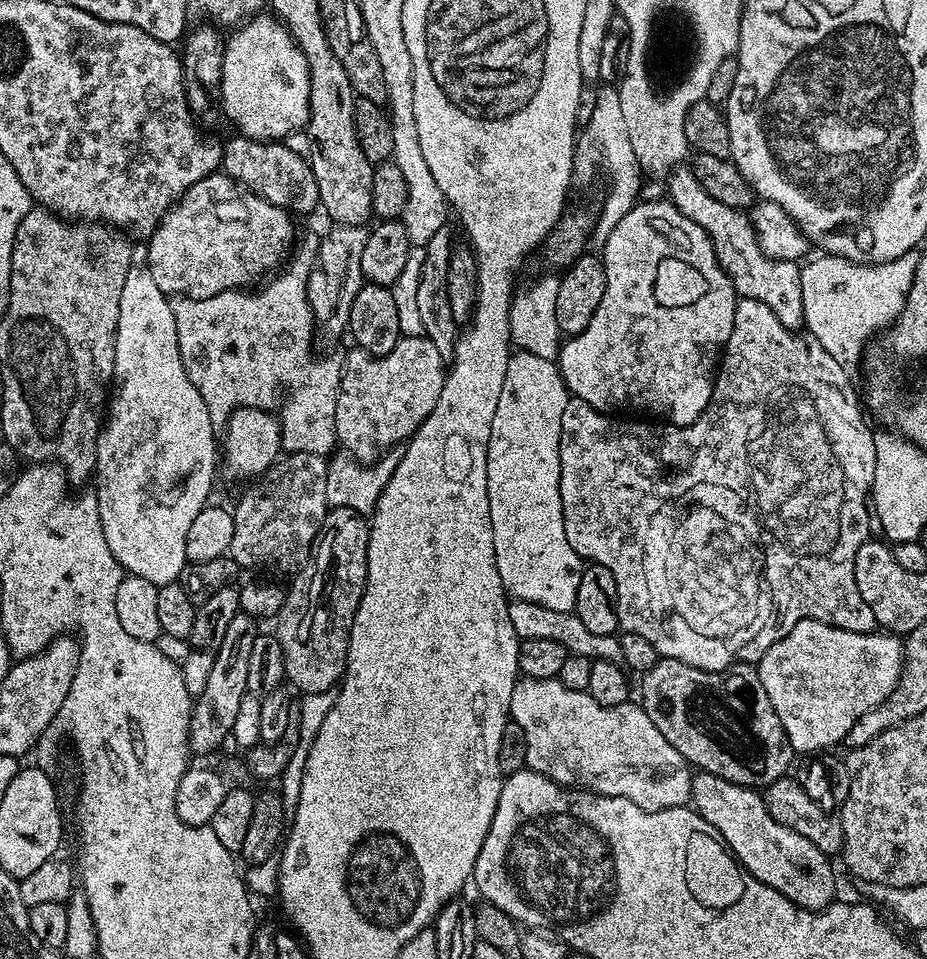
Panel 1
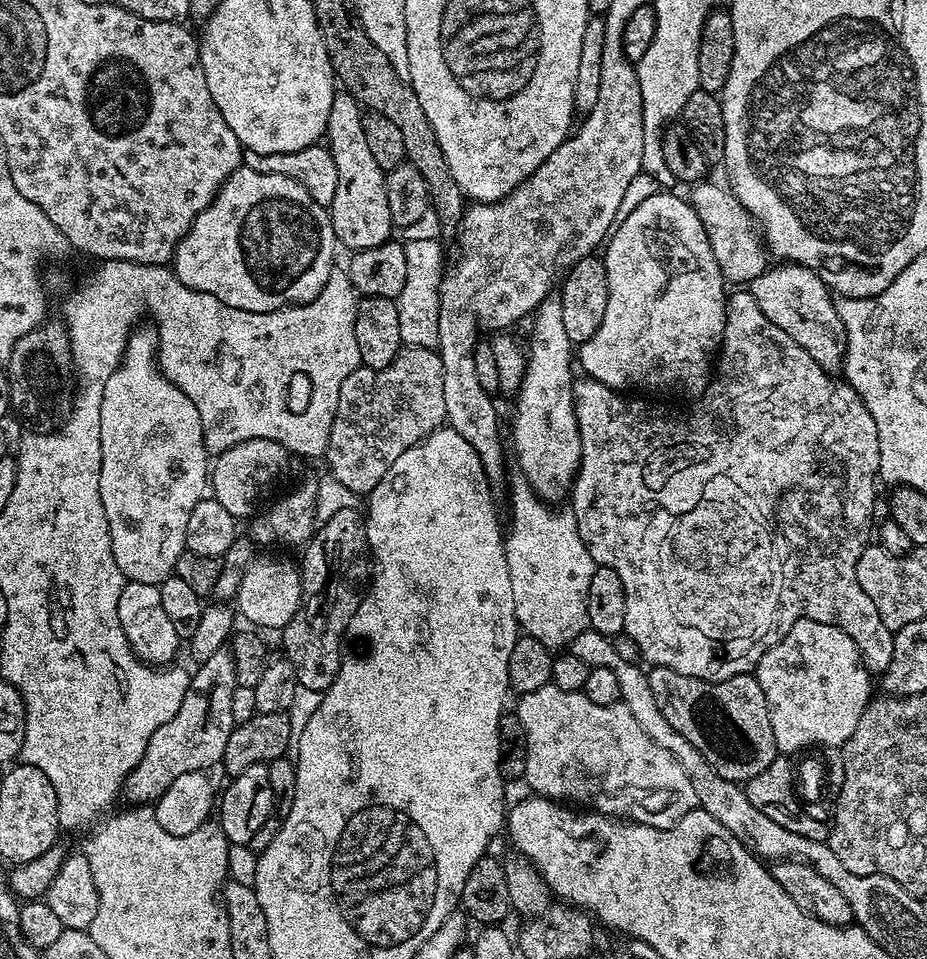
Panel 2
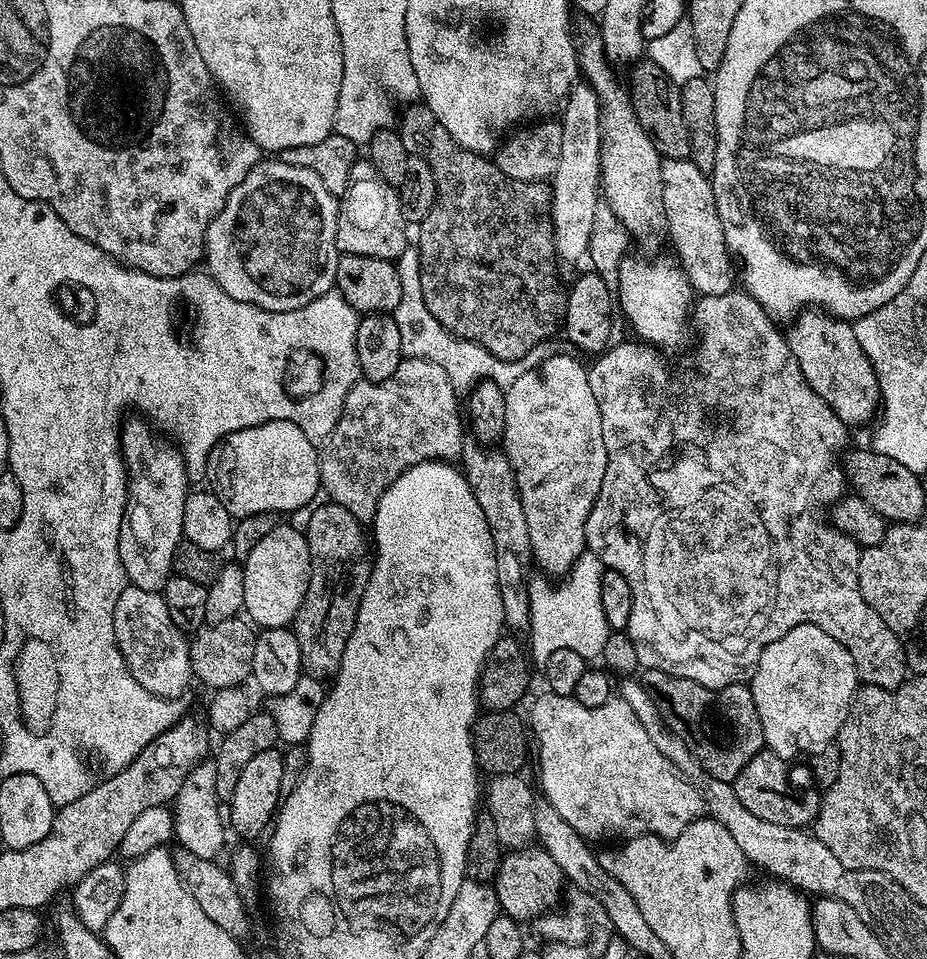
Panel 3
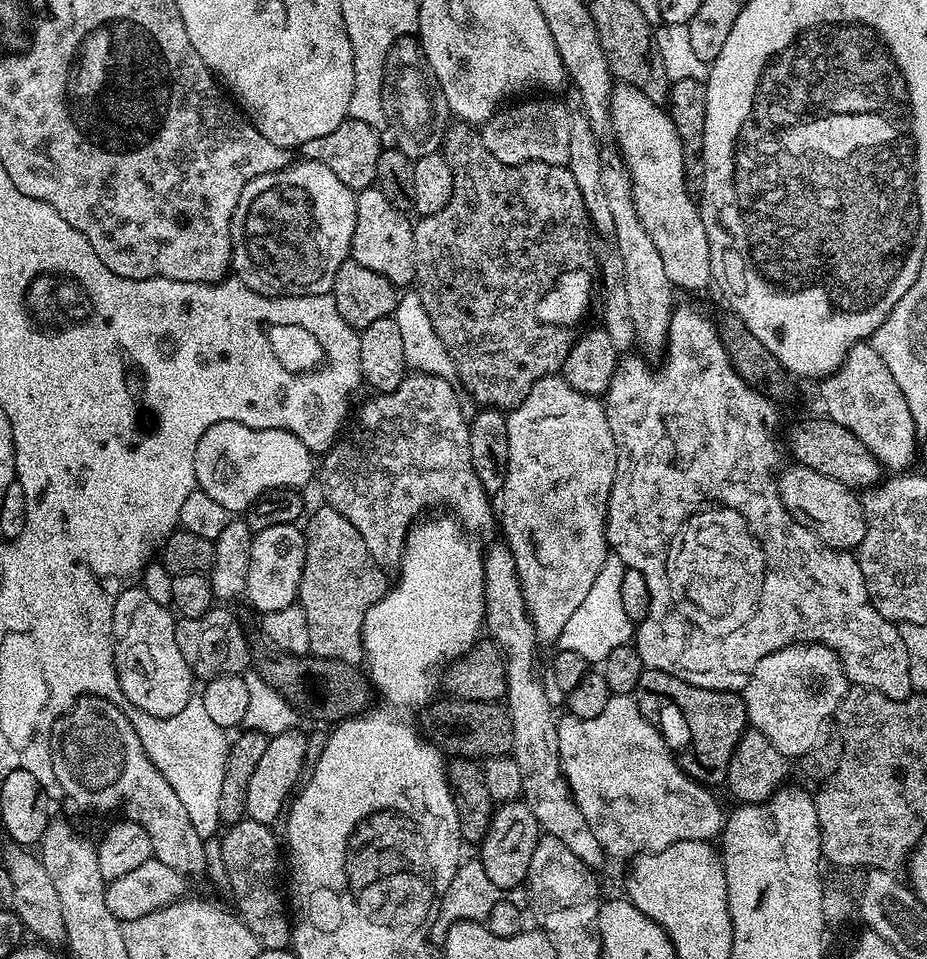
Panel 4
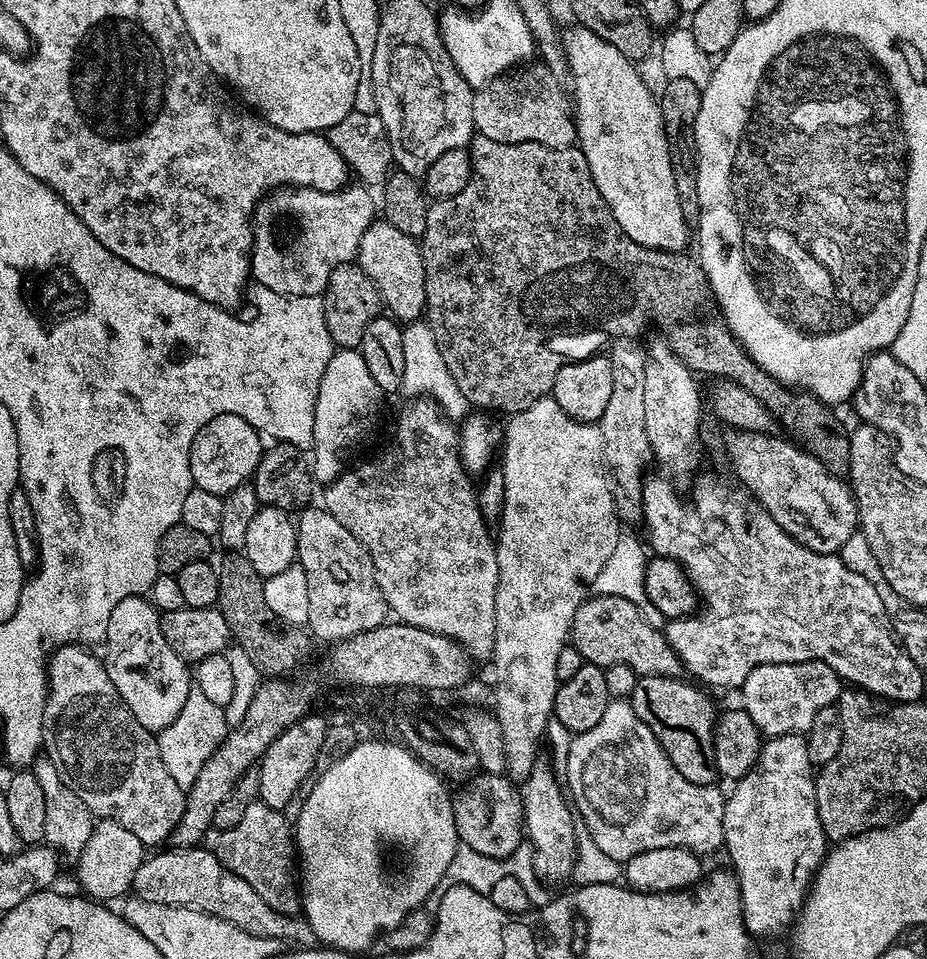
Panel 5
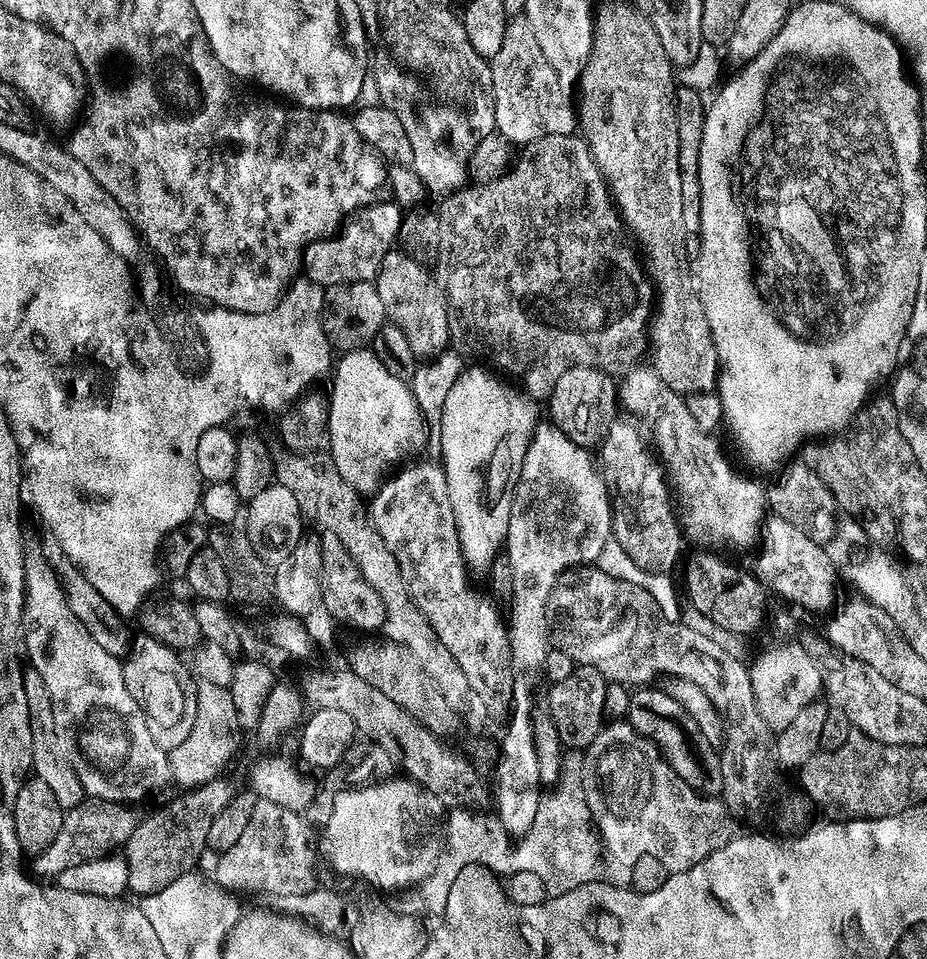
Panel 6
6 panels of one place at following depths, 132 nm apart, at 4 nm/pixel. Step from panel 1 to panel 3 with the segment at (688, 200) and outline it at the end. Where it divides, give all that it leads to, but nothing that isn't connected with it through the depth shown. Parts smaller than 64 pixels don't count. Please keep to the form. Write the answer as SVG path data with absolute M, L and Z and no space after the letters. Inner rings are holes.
M805 310L787 325L786 335L790 350L794 358L798 358L798 366L802 366L802 374L814 394L818 394L844 424L871 425L880 408L880 387L874 366L858 343L852 324L823 310Z

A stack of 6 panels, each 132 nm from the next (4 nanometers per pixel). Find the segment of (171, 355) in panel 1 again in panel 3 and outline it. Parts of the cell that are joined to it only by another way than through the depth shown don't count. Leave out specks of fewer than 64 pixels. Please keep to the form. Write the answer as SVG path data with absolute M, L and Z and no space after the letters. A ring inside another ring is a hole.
M127 419L120 429L120 454L124 457L125 468L128 469L128 505L124 508L124 520L120 523L118 554L122 558L122 566L131 587L163 593L169 576L173 575L174 550L180 545L184 535L183 511L190 491L188 466L183 452L171 439L157 434L147 419L136 419L140 420Z

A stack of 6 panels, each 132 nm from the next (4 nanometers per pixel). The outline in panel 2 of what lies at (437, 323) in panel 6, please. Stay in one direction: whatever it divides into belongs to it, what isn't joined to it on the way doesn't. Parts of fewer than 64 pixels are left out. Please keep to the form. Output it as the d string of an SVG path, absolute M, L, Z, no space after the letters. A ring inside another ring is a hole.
M337 91L329 108L326 146L334 158L338 170L338 186L334 189L334 202L330 215L337 245L361 252L370 246L380 246L393 235L390 206L386 202L385 169L374 162L370 154L366 134L362 131L362 105L349 92Z

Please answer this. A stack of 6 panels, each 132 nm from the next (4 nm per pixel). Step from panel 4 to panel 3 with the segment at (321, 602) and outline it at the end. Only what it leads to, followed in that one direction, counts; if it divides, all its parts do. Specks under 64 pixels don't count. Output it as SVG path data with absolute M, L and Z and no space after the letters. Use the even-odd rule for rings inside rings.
M329 502L314 510L306 529L312 573L305 600L296 614L294 631L302 650L303 675L321 682L331 681L340 668L346 642L356 625L360 593L372 573L370 548L364 545L360 528L361 521L356 520L350 510Z

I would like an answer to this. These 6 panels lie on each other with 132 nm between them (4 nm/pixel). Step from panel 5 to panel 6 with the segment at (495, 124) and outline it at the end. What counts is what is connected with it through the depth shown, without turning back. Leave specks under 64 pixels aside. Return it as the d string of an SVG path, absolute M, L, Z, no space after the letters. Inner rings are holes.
M522 14L511 17L506 26L506 38L502 38L502 50L491 57L490 71L492 74L492 105L496 115L495 131L505 136L515 145L523 146L550 134L573 134L578 128L578 116L568 105L566 90L558 82L558 74L550 62L546 62L546 54L542 54L542 46L534 39L534 29Z

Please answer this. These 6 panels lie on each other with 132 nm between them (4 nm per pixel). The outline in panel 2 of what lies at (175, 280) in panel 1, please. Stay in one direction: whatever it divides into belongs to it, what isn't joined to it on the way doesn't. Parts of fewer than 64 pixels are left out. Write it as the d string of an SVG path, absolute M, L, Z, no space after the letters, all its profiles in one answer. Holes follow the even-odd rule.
M241 166L234 170L234 174L230 174L226 178L226 182L217 190L210 206L206 206L206 210L202 210L194 218L188 233L176 244L176 253L172 255L170 267L186 286L197 288L199 292L205 292L218 298L218 302L226 302L226 306L234 306L238 310L250 310L251 312L273 312L276 308L305 304L308 300L313 300L324 289L330 278L334 267L332 259L335 258L336 251L338 251L338 245L329 209L323 204L314 202L314 198L310 198L310 194L306 190L306 186L302 186L294 178L286 178L282 174L262 174L253 168Z

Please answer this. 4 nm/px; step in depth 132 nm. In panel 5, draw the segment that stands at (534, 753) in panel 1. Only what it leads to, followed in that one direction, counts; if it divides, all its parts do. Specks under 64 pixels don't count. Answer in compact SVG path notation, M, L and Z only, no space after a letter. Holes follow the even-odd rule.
M609 699L608 705L606 706L606 714L602 714L602 718L597 724L590 726L590 730L575 733L575 735L571 737L571 740L572 745L568 748L568 761L564 764L564 772L568 775L566 788L570 793L571 803L578 813L579 819L581 821L584 819L585 826L583 827L586 829L586 832L589 836L592 836L594 842L598 844L599 850L608 854L610 858L627 862L636 859L638 854L642 854L646 850L658 850L659 848L689 848L690 851L697 854L721 851L721 849L724 848L722 814L724 813L725 793L723 791L720 793L718 790L719 787L717 787L716 784L695 784L686 778L682 778L682 774L678 774L674 762L670 762L670 758L662 750L658 738L654 738L650 726L646 726L646 722L642 722L642 718L638 718L638 714L633 710L631 703L629 703L627 699Z

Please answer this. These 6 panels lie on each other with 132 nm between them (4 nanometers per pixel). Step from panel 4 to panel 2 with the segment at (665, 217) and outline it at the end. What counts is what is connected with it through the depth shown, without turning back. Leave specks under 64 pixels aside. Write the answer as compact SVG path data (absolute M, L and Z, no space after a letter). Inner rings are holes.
M708 183L691 185L691 206L705 226L710 247L714 250L714 257L717 258L725 281L729 285L736 284L732 286L747 286L770 266L770 253L762 239L758 221L745 210L742 202L733 194L731 187L724 185L723 188L720 184Z

